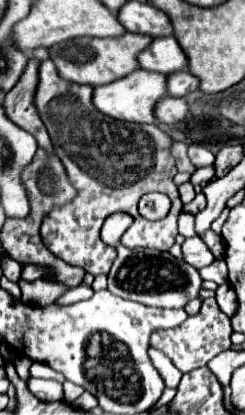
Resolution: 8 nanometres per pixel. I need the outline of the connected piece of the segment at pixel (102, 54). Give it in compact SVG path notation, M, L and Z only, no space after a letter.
M124 33L122 37L108 37L108 39L96 39L96 37L78 37L70 39L66 43L50 47L50 59L56 63L58 73L72 83L86 83L86 85L106 85L114 79L126 77L128 73L136 71L138 65L138 53L144 51L152 39L148 35L138 33Z

